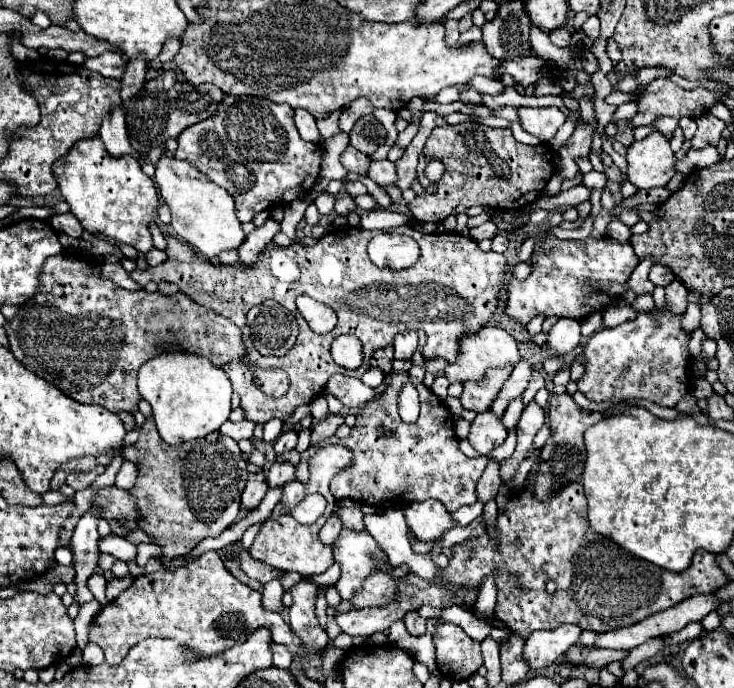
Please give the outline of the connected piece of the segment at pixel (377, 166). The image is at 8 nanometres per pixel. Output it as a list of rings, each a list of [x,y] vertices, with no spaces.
[[[374,160],[374,162],[370,162],[368,176],[380,186],[382,184],[394,184],[396,182],[396,168],[390,160]]]

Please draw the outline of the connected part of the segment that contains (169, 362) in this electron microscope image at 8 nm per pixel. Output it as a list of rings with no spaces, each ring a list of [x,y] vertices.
[[[186,352],[160,354],[138,372],[138,390],[154,410],[154,422],[164,442],[182,444],[218,430],[230,416],[230,380],[204,356]]]

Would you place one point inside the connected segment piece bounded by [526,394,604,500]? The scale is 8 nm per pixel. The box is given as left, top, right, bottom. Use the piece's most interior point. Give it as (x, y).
(563, 457)

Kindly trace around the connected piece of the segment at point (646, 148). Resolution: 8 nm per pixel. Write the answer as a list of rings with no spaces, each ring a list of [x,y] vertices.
[[[652,132],[644,140],[628,146],[626,152],[628,162],[628,182],[632,182],[638,190],[666,186],[674,176],[674,152],[670,150],[670,142],[660,134]]]

